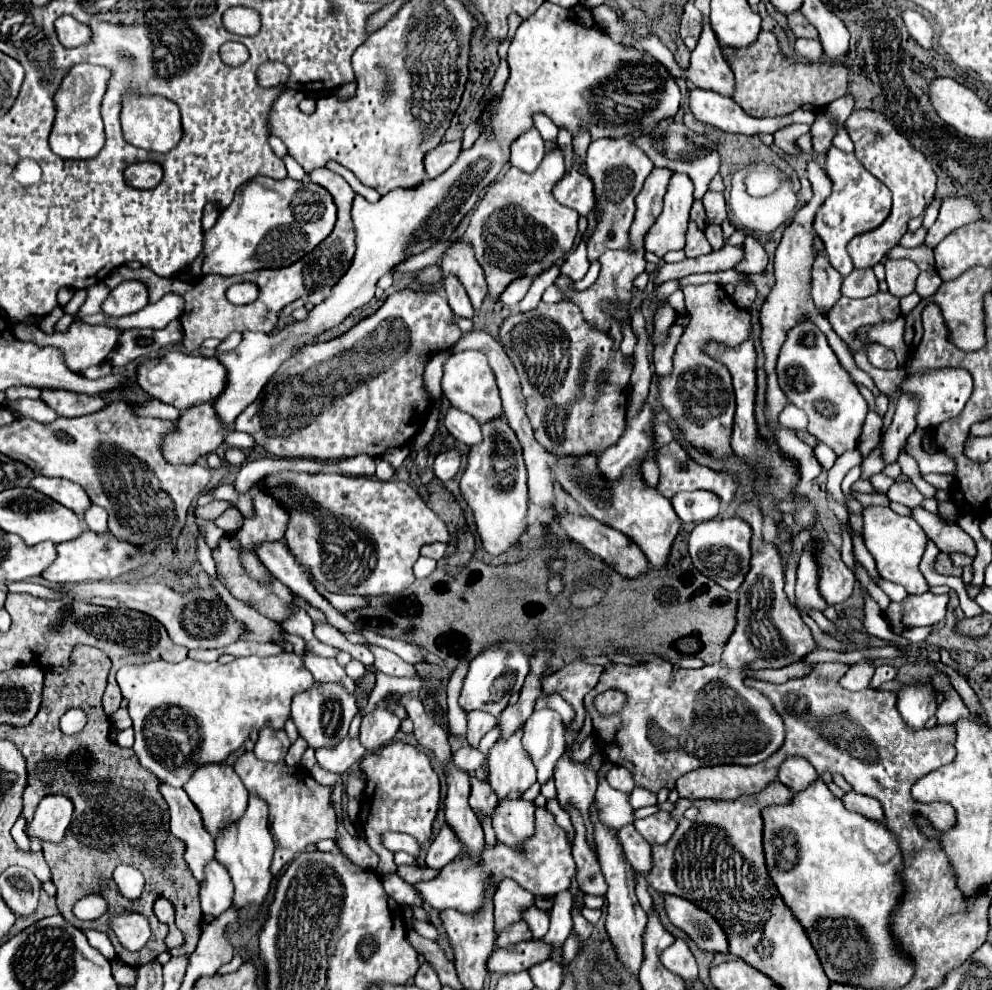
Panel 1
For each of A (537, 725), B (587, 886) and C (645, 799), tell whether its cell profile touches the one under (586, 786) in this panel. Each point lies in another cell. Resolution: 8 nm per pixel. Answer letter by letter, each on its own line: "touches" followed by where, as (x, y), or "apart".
A: touches (557, 762)
B: touches (583, 828)
C: apart

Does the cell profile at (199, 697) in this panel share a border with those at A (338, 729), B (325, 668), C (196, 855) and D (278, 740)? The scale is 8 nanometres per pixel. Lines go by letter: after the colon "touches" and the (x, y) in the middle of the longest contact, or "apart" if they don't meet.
A: touches (299, 693)
B: touches (308, 669)
C: touches (171, 785)
D: touches (271, 730)

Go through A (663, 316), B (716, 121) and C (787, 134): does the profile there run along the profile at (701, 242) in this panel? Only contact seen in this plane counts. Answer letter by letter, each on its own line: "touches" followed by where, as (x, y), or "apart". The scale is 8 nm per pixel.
A: apart
B: apart
C: apart

